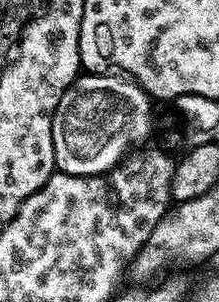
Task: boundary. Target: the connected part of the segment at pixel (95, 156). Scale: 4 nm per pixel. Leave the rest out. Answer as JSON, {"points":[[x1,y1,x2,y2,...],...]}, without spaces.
{"points":[[113,72,82,73,63,92,53,113,54,167,62,174,84,178,104,175,134,144,144,143,141,141,150,136,152,110,149,95,128,77]]}

